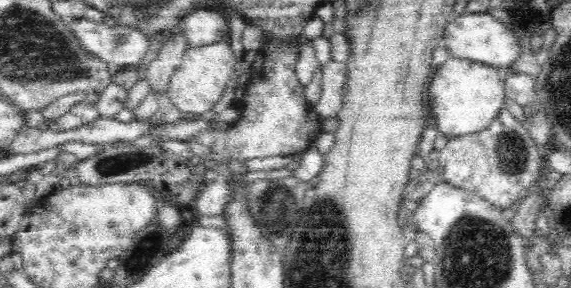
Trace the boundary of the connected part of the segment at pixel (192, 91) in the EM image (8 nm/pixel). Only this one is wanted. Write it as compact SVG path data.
M224 39L218 43L188 49L183 62L170 79L167 98L183 113L209 117L211 109L226 91L227 82L234 74L236 62L229 40Z

